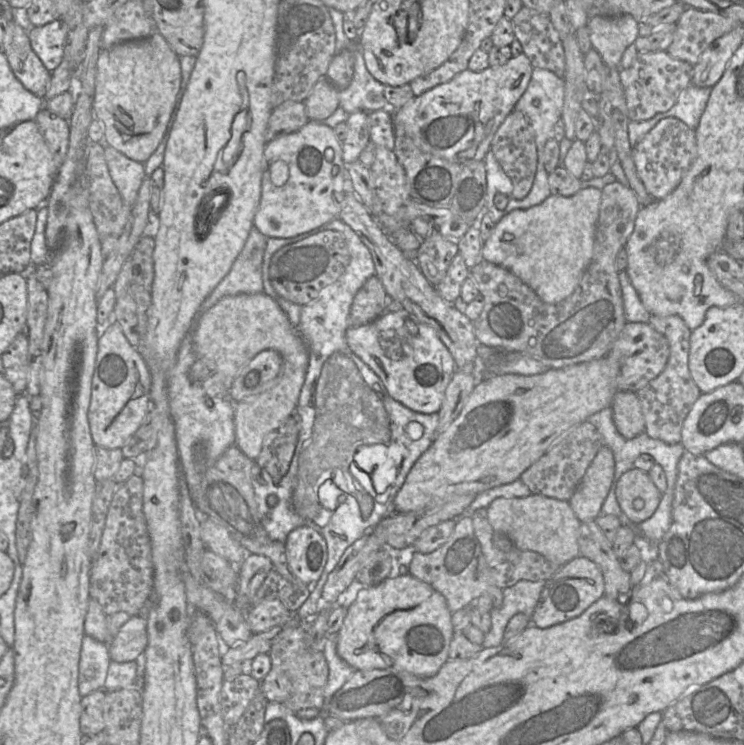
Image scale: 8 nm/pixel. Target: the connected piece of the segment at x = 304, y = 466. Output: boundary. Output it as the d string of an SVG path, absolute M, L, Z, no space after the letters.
M331 220L289 238L268 238L262 265L263 293L274 300L279 296L269 281L268 268L273 253L285 245L327 230L338 231L344 236L350 261L344 273L314 300L304 306L295 304L300 310L296 328L309 355L295 411L300 421L295 452L287 473L278 482L257 464L252 469L255 499L268 536L285 543L292 530L308 526L319 532L327 544L327 562L323 572L315 584L307 586L309 597L293 614L300 622L312 619L320 611L323 587L346 549L384 517L395 512L393 502L392 505L385 505L373 498L357 480L355 472L359 473L358 465L353 463L356 450L362 445L387 445L388 455L383 465L390 469L390 477L386 477L389 485L383 493L390 488L400 489L412 466L432 444L439 422L438 412L415 412L394 400L379 377L347 344L346 331L350 327L349 313L353 299L365 282L375 275L375 267L369 249L342 220Z

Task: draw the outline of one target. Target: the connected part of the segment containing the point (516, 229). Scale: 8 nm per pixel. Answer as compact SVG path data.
M585 187L572 196L550 195L538 205L512 210L483 242L483 260L511 271L545 303L564 300L575 291L592 260L601 195L597 187Z

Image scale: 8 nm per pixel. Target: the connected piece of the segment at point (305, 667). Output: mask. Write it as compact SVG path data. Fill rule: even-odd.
M300 625L286 627L277 635L268 653L271 670L261 681L260 690L269 702L284 705L301 720L312 720L321 716L324 708L329 668L324 653L311 650L305 643L302 629Z

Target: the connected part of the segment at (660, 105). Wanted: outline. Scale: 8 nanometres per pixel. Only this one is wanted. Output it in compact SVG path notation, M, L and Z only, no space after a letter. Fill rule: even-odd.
M666 51L638 52L629 69L620 69L628 115L633 121L646 121L671 109L680 93L691 85L693 66L671 57Z

